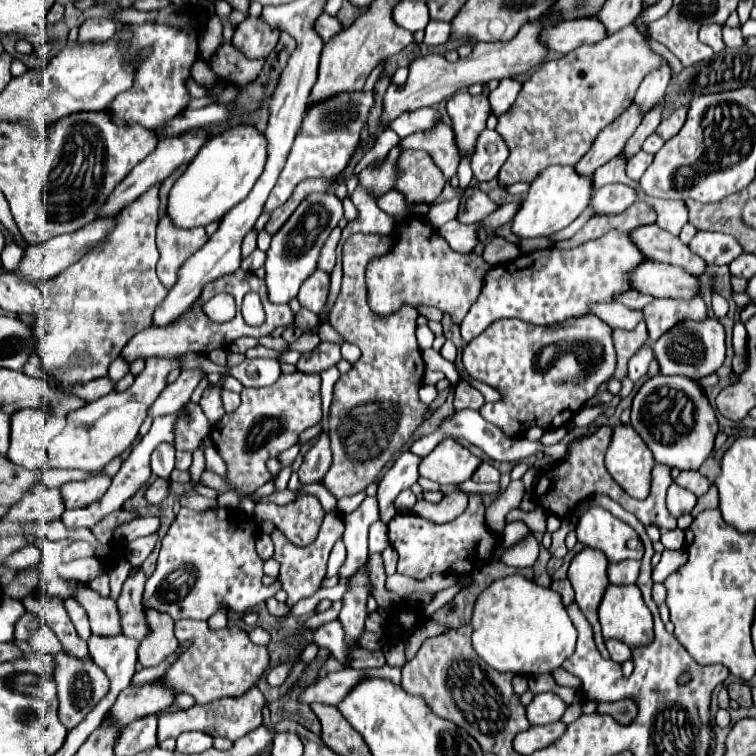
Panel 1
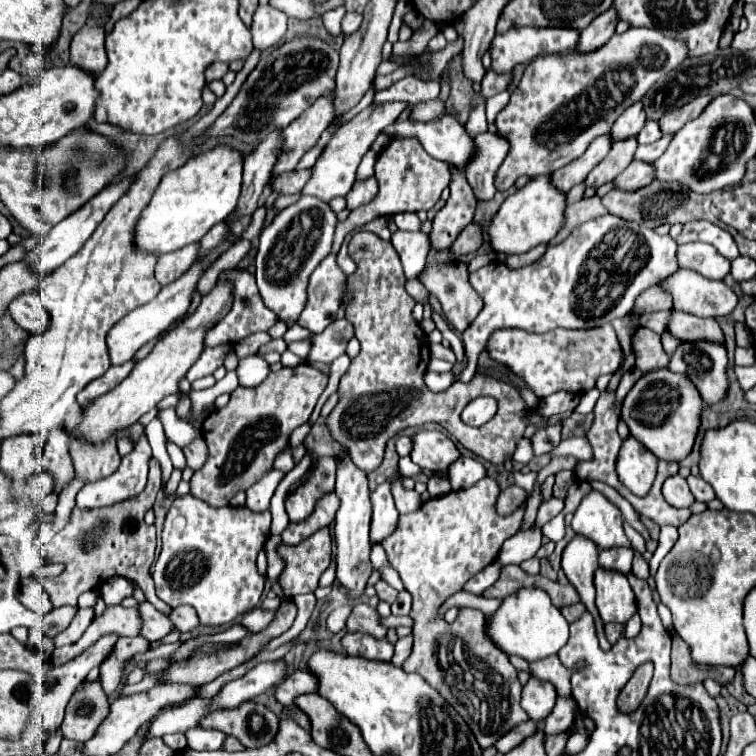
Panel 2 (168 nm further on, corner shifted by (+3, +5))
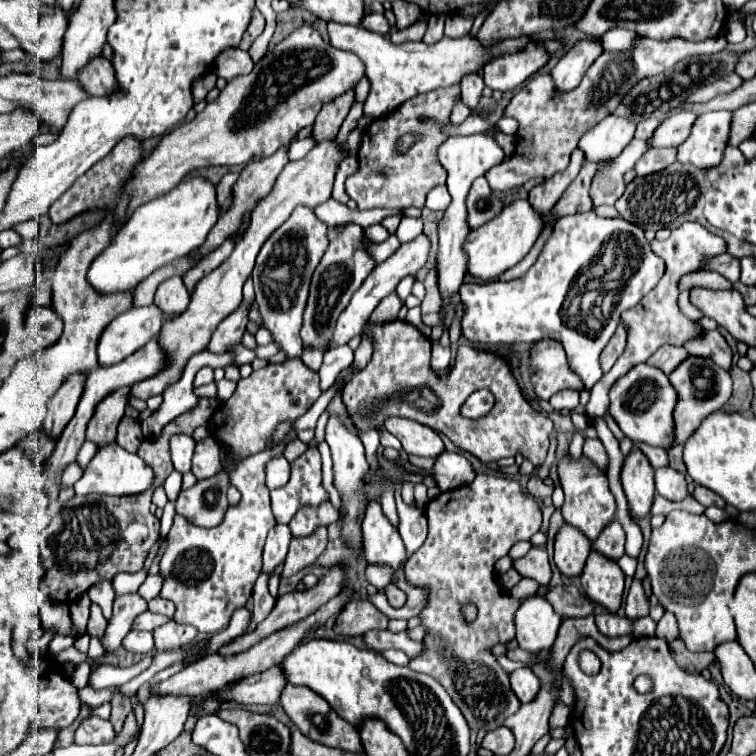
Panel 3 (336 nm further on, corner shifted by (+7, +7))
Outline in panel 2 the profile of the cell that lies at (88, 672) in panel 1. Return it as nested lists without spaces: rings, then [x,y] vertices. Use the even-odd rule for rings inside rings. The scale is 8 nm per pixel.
[[[91,682],[83,690],[77,688],[63,720],[63,734],[69,740],[87,742],[97,734],[97,728],[109,716],[109,702],[101,682]]]

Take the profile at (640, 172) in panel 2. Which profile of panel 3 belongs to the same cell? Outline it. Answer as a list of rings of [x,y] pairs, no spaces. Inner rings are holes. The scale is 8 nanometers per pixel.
[[[651,148],[635,164],[637,176],[649,176],[661,172],[675,162],[675,148]]]

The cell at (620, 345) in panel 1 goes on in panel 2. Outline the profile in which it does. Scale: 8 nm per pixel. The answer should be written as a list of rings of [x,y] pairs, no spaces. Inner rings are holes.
[[[639,328],[633,336],[633,350],[635,350],[635,366],[641,372],[651,372],[655,368],[667,368],[671,356],[661,346],[661,336],[649,328]]]

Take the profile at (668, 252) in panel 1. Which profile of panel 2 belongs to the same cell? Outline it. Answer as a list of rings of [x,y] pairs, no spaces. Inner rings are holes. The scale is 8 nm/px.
[[[693,242],[689,246],[679,246],[677,250],[681,268],[689,268],[699,272],[711,280],[723,280],[731,272],[731,262],[717,252],[711,244]]]

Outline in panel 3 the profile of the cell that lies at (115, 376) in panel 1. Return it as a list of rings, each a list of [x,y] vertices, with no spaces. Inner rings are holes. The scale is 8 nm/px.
[[[155,304],[131,308],[119,314],[103,330],[97,346],[99,366],[111,366],[137,352],[145,342],[159,334],[165,314]]]

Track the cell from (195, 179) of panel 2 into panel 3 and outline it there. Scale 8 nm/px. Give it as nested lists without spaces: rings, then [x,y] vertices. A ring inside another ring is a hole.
[[[199,176],[181,180],[177,188],[169,190],[161,198],[153,198],[133,212],[111,244],[93,260],[87,280],[103,294],[135,288],[153,270],[197,250],[205,242],[209,228],[213,228],[217,222],[217,212],[221,212],[221,208],[217,202],[215,184]]]

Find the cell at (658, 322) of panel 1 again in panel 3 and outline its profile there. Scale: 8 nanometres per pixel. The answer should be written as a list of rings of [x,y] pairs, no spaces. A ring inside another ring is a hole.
[[[705,330],[705,336],[701,336],[701,340],[689,340],[689,344],[683,346],[689,354],[711,358],[715,364],[719,364],[725,370],[729,370],[731,366],[733,354],[725,338],[719,334],[719,330]]]

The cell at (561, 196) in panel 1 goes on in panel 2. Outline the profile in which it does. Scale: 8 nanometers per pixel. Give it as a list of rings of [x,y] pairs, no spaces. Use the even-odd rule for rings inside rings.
[[[535,178],[529,180],[529,184],[515,194],[511,194],[499,208],[499,212],[493,216],[489,224],[489,244],[495,254],[515,256],[525,254],[531,248],[549,242],[563,226],[565,222],[565,194],[561,194],[547,178]]]

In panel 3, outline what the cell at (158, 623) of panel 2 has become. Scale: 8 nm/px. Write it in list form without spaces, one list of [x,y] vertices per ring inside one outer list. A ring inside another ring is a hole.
[[[175,620],[163,624],[161,628],[153,630],[153,640],[155,640],[155,648],[161,650],[175,650],[175,648],[183,648],[185,644],[189,646],[197,636],[197,630],[193,626],[183,626],[177,624]]]

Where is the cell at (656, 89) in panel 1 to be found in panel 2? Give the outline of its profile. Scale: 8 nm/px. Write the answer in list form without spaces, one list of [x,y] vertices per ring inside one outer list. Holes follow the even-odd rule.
[[[635,102],[615,120],[613,128],[609,130],[609,136],[613,142],[621,142],[625,138],[637,136],[643,126],[645,126],[645,112],[641,110],[641,102]]]

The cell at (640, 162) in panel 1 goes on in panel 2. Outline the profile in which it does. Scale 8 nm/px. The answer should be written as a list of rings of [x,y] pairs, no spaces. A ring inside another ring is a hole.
[[[667,134],[667,136],[661,136],[657,142],[653,144],[647,144],[647,146],[639,146],[637,152],[635,152],[635,158],[637,160],[643,160],[643,162],[655,162],[669,146],[673,134]]]

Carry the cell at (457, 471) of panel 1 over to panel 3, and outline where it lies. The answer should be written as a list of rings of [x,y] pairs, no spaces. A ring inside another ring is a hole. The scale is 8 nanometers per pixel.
[[[391,418],[391,420],[385,420],[385,430],[389,430],[393,436],[401,440],[403,450],[407,454],[435,458],[437,454],[445,452],[445,444],[441,436],[419,422],[413,422],[407,418]]]

